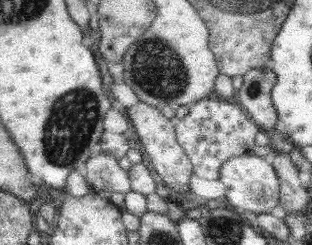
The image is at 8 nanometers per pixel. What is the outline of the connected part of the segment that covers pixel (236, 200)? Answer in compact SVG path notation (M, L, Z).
M251 152L225 162L220 169L219 179L226 186L225 204L247 217L270 213L279 204L279 178L274 167L265 158Z

